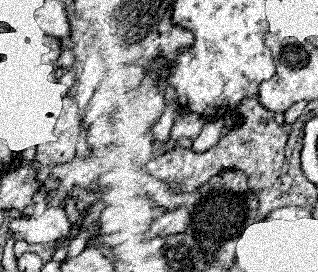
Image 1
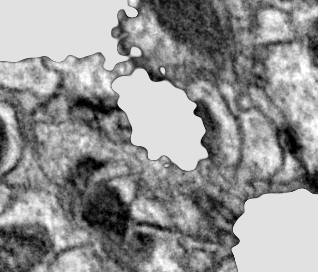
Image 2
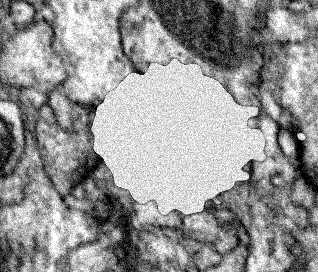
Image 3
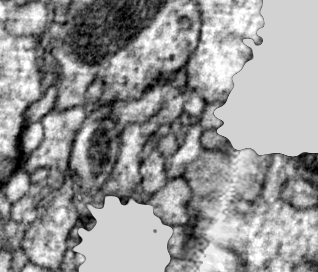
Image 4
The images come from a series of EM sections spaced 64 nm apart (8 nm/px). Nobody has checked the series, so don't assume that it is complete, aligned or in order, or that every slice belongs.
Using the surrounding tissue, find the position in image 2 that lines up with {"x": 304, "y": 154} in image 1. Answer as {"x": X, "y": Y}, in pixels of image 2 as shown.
{"x": 13, "y": 145}

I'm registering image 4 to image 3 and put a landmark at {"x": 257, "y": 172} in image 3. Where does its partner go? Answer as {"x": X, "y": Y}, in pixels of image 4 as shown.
{"x": 63, "y": 165}

